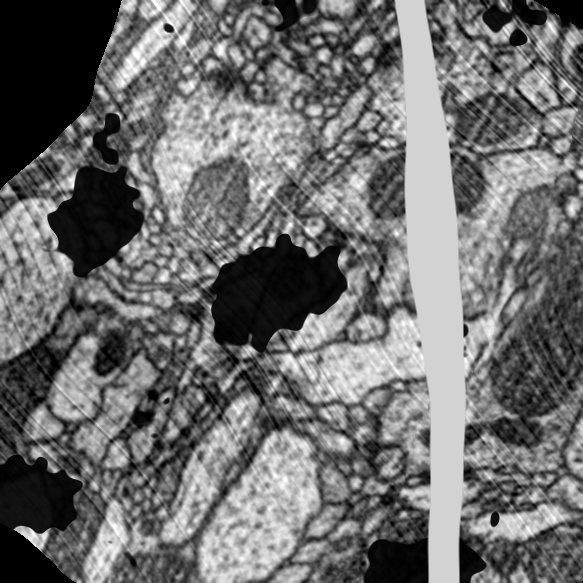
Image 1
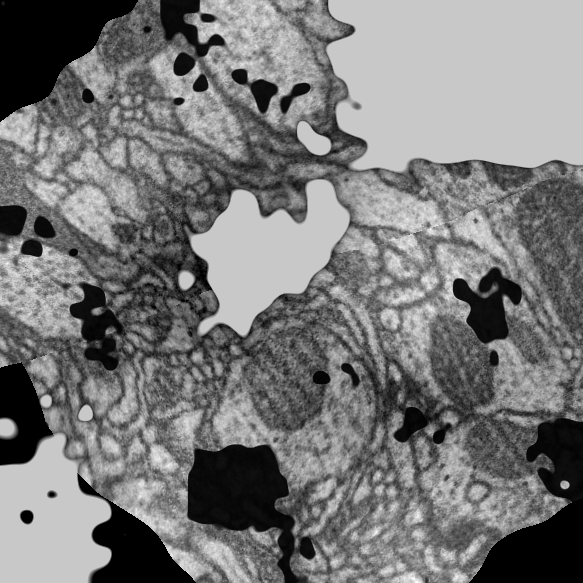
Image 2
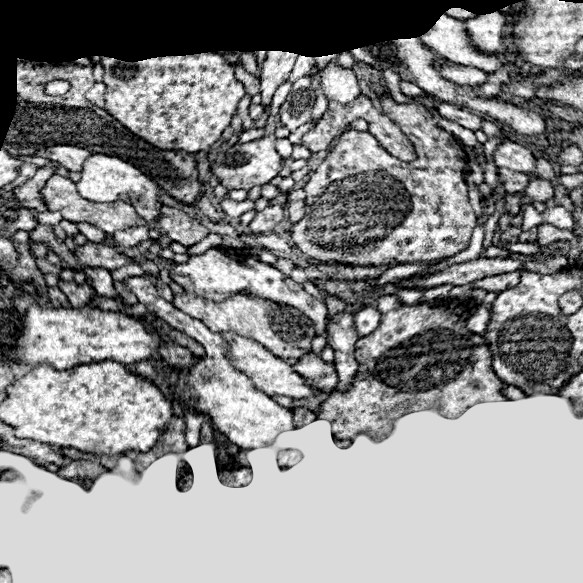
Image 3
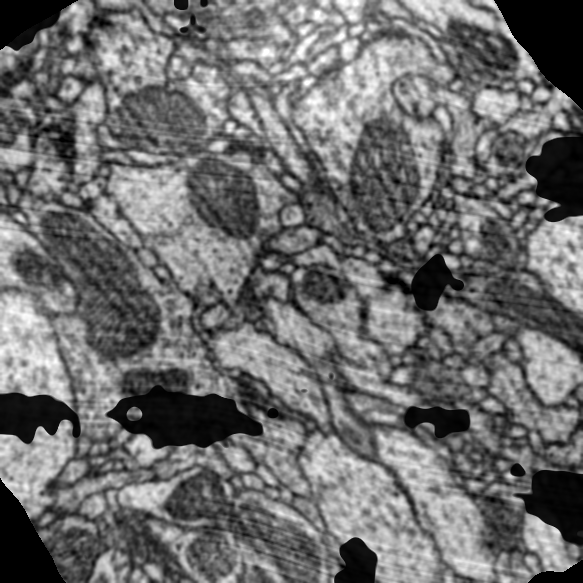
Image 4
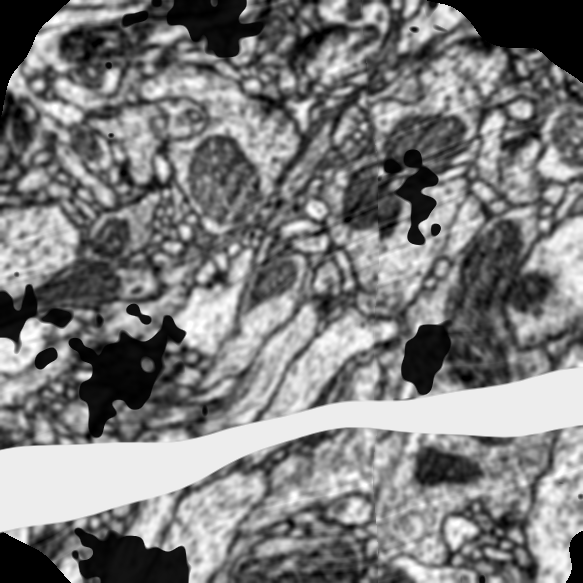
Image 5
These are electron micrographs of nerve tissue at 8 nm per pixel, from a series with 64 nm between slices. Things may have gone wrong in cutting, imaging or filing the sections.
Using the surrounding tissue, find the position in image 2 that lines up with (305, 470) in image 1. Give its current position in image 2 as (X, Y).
(315, 105)

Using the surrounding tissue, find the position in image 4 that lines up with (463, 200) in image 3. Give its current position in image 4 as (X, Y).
(337, 78)

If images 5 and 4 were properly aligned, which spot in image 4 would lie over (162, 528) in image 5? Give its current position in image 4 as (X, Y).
(412, 499)

